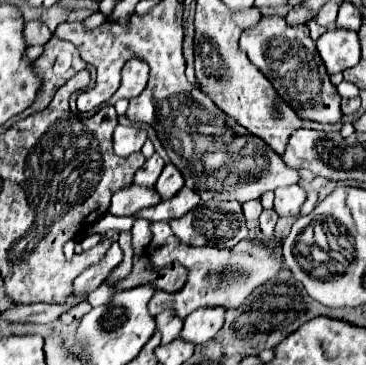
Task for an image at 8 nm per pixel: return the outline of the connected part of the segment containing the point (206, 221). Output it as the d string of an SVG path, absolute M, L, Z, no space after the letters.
M201 202L197 208L187 212L181 218L169 220L173 234L189 246L215 246L215 248L233 248L247 238L247 222L239 202Z

